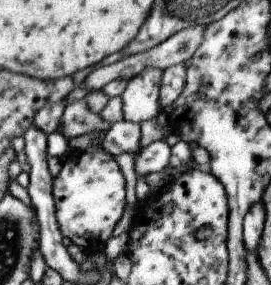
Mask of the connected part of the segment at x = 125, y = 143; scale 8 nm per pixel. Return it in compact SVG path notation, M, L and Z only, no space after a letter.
M117 121L104 131L104 137L99 144L109 155L131 152L136 155L140 151L139 125L129 121Z

